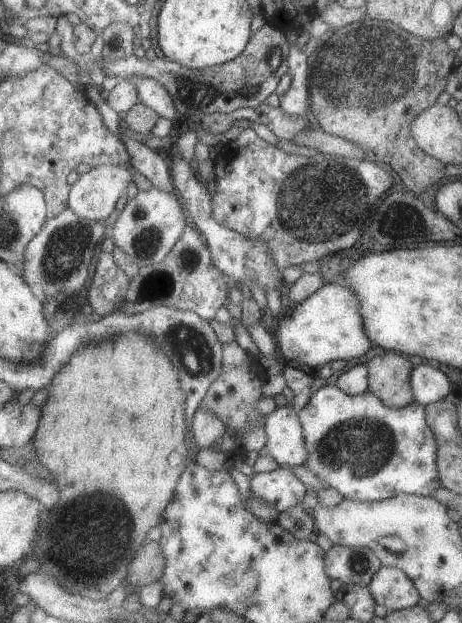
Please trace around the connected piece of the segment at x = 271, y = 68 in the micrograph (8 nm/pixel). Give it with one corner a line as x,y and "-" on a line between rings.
267,24
252,35
249,47
232,62
213,66
206,70
194,70
179,62
169,60
166,56
154,60
132,55
129,59
110,62
105,57
97,64
105,67
105,73
114,74
118,81
139,79
141,76
152,77
161,81
170,89
178,104
178,111
191,119
193,124
201,125
207,114
232,114
243,108
256,108
277,91
285,74
291,71
291,43
287,32
277,26

